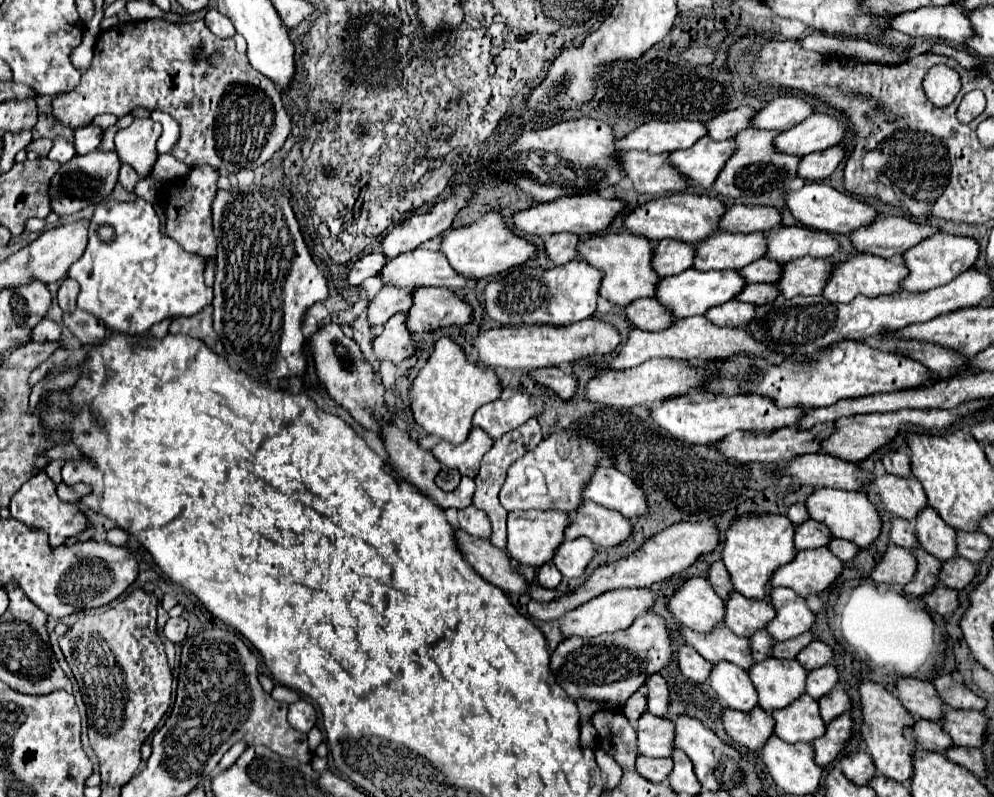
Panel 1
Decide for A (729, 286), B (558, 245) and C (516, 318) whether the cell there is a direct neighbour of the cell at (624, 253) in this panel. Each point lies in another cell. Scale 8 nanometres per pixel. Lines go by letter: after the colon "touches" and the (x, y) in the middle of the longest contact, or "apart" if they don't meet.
A: touches (654, 287)
B: touches (576, 248)
C: touches (593, 267)

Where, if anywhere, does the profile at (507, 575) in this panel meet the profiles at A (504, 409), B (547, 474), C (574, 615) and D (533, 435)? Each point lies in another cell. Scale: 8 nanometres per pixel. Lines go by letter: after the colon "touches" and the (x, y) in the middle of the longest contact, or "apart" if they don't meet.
A: apart
B: apart
C: apart
D: touches (494, 545)

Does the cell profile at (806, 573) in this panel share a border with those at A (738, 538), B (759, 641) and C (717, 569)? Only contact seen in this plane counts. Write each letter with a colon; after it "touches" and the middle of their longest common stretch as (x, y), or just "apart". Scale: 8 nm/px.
A: touches (779, 567)
B: apart
C: apart

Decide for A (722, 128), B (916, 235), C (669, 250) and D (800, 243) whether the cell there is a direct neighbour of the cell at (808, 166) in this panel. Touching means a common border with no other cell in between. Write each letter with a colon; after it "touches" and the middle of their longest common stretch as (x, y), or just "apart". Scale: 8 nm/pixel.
A: apart
B: apart
C: apart
D: apart

